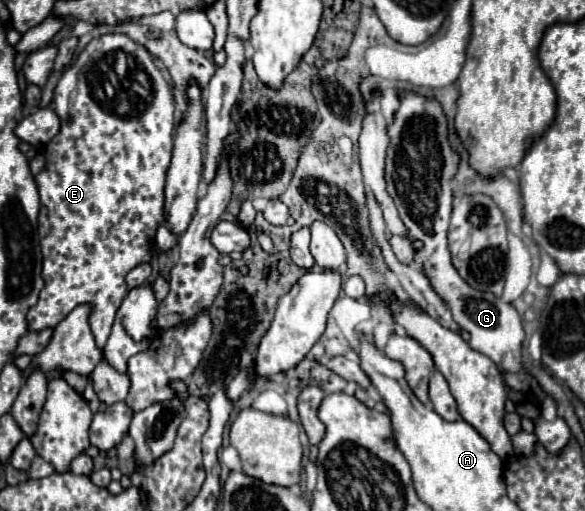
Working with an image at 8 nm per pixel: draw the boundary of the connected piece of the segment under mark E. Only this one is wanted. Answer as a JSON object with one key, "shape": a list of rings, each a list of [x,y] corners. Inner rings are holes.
{"shape":[[[112,33],[112,35],[102,35],[92,39],[86,49],[80,53],[80,57],[62,73],[62,79],[56,85],[54,91],[54,101],[52,101],[52,109],[56,111],[56,115],[60,117],[60,133],[46,145],[44,157],[46,157],[46,167],[36,175],[36,185],[38,185],[38,193],[40,193],[40,217],[38,217],[38,233],[40,233],[40,247],[42,247],[42,255],[44,255],[44,269],[42,269],[42,277],[46,281],[46,287],[40,291],[40,299],[38,303],[28,311],[28,325],[30,331],[42,331],[46,327],[56,327],[76,305],[82,303],[92,303],[94,305],[94,313],[90,315],[90,327],[96,339],[98,349],[102,351],[112,323],[114,323],[114,313],[118,311],[118,305],[122,303],[122,297],[128,293],[126,287],[126,275],[130,269],[134,269],[140,263],[146,263],[152,259],[152,243],[154,243],[154,235],[158,225],[164,221],[164,185],[166,185],[166,171],[170,165],[170,157],[172,157],[172,129],[174,129],[174,97],[172,97],[172,89],[170,85],[164,81],[162,73],[158,71],[158,67],[152,63],[148,51],[134,43],[130,37],[120,35],[120,33]],[[124,53],[130,61],[130,69],[136,71],[126,71],[124,79],[120,79],[114,71],[114,61],[116,55]],[[110,85],[114,87],[114,91],[118,91],[118,95],[108,97],[104,91],[110,89]]]}

